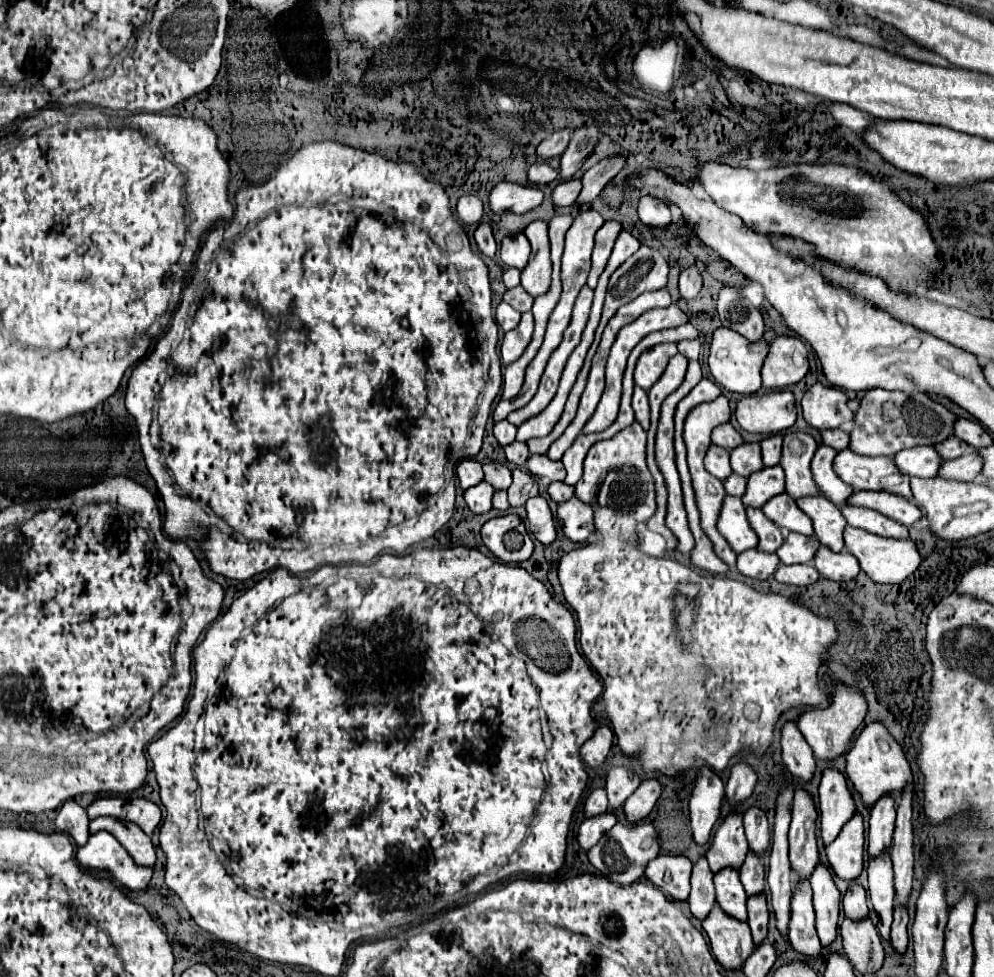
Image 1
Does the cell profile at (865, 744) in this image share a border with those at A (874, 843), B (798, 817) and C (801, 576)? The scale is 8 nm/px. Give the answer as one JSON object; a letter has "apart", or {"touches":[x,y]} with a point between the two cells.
{"A":{"touches":[884,797]},"B":"apart","C":"apart"}

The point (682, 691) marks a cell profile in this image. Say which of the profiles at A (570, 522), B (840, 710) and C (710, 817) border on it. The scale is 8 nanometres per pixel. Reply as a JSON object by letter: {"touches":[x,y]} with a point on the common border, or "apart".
{"A":{"touches":[590,506]},"B":{"touches":[826,705]},"C":{"touches":[708,768]}}

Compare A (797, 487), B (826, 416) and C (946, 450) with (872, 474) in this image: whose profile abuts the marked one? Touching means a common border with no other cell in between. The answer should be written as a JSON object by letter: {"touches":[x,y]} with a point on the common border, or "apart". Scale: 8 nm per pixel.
{"A":"apart","B":"apart","C":"apart"}

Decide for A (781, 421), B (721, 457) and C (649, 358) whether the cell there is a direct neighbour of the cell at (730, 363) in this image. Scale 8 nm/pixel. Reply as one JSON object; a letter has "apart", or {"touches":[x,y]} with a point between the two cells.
{"A":{"touches":[747,394]},"B":"apart","C":"apart"}

